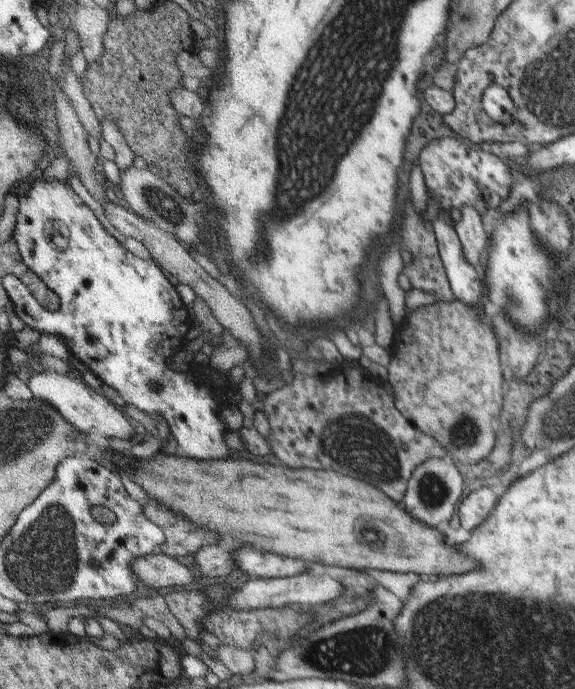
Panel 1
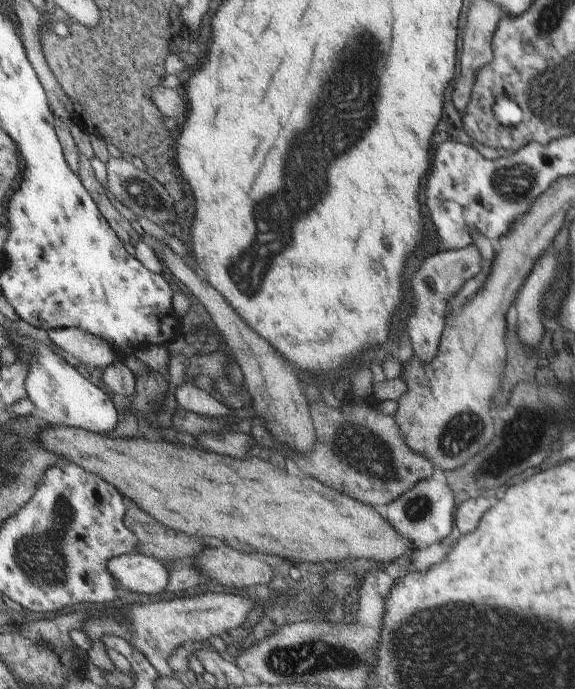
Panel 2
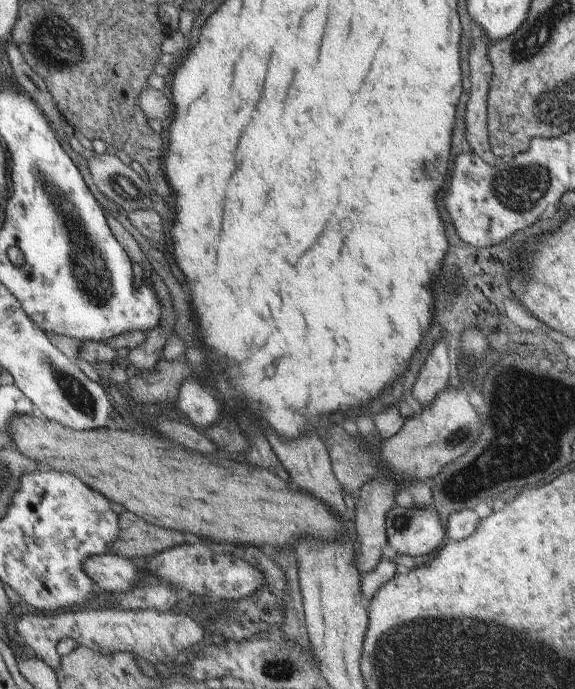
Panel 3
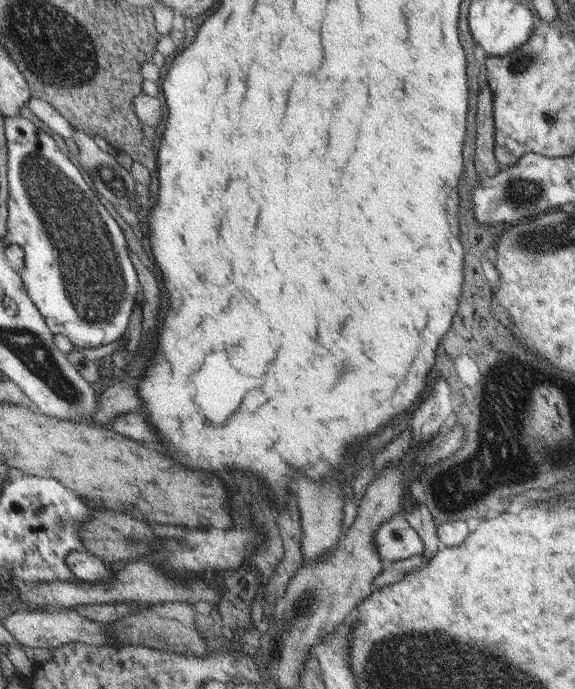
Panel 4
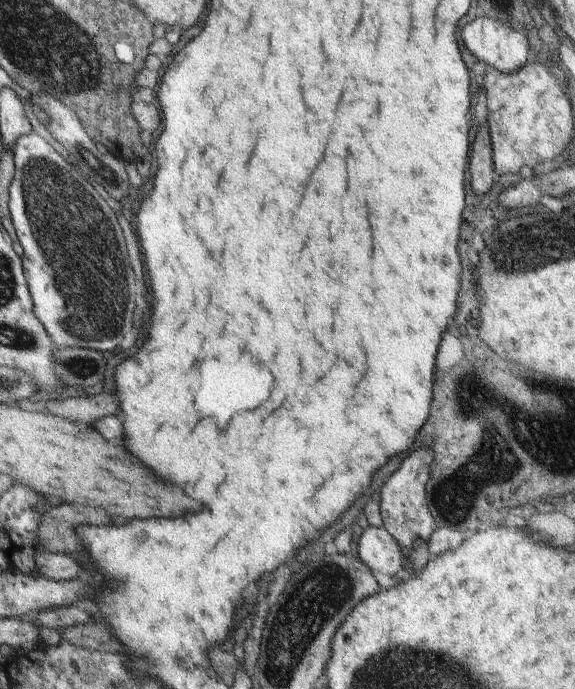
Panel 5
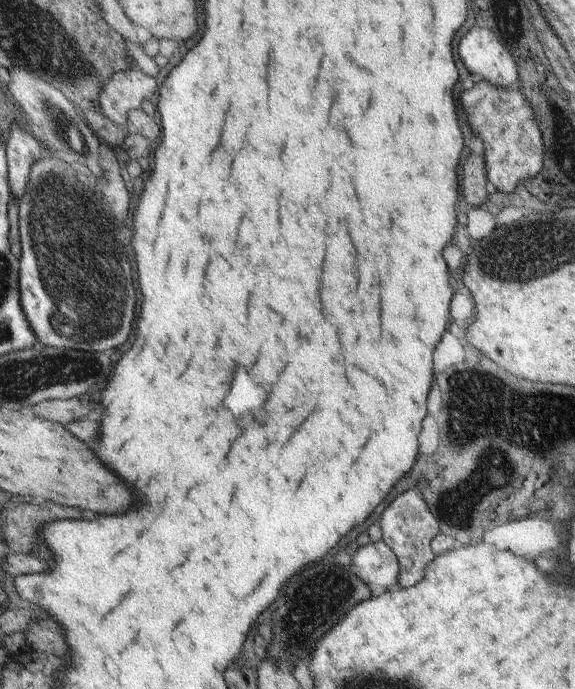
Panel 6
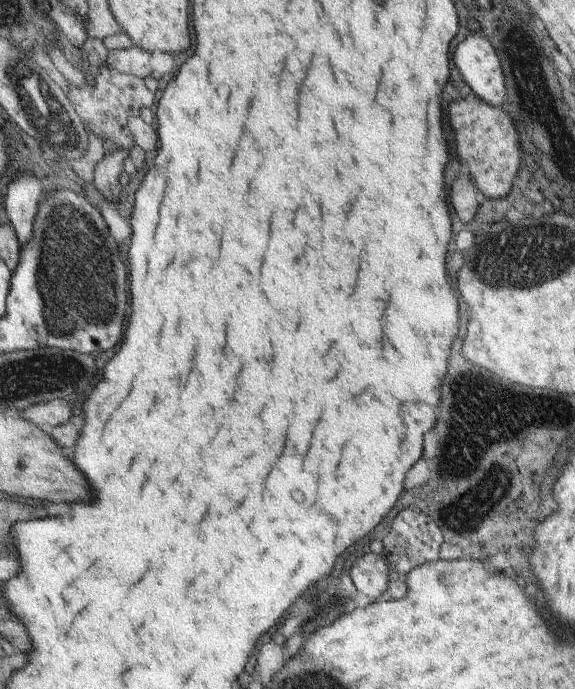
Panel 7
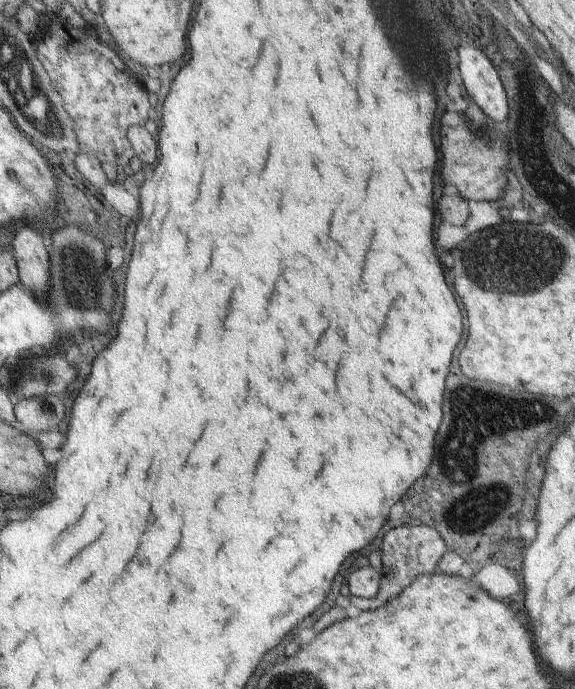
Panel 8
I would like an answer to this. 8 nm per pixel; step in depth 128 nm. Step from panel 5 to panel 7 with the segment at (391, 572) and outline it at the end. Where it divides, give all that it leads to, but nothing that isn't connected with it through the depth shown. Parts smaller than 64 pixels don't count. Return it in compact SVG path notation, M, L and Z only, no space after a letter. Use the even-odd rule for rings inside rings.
M372 552L365 556L353 558L353 566L349 571L350 578L357 590L370 598L378 598L387 591L389 568L383 555Z

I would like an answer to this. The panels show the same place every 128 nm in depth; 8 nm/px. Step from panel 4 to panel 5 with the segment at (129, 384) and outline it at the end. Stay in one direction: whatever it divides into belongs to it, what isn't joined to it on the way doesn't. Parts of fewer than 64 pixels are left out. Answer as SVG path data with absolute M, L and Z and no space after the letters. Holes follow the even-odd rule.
M89 394L85 397L72 397L66 399L51 399L49 401L38 400L34 405L35 410L58 415L59 417L76 422L82 420L88 424L94 424L100 420L100 416L118 414L118 396L116 394L100 394L94 396Z

